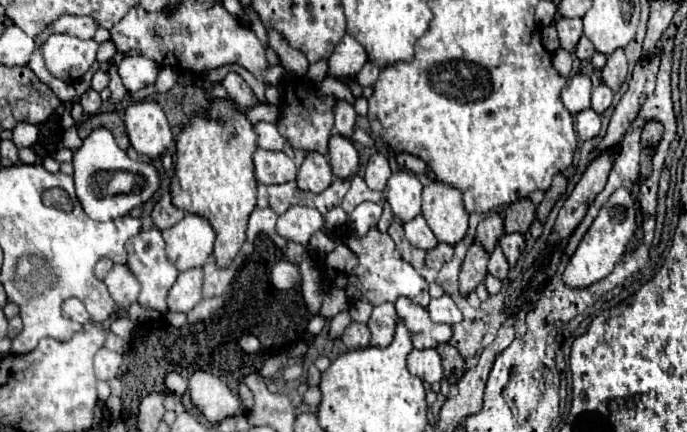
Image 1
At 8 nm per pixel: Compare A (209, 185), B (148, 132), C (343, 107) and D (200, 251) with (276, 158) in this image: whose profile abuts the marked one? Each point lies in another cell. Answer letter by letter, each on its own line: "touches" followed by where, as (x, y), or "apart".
A: touches (253, 166)
B: apart
C: apart
D: apart

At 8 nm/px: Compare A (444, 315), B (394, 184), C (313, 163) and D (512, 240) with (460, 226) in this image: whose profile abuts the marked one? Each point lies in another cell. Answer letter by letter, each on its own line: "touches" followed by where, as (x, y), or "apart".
A: apart
B: touches (420, 199)
C: apart
D: apart

